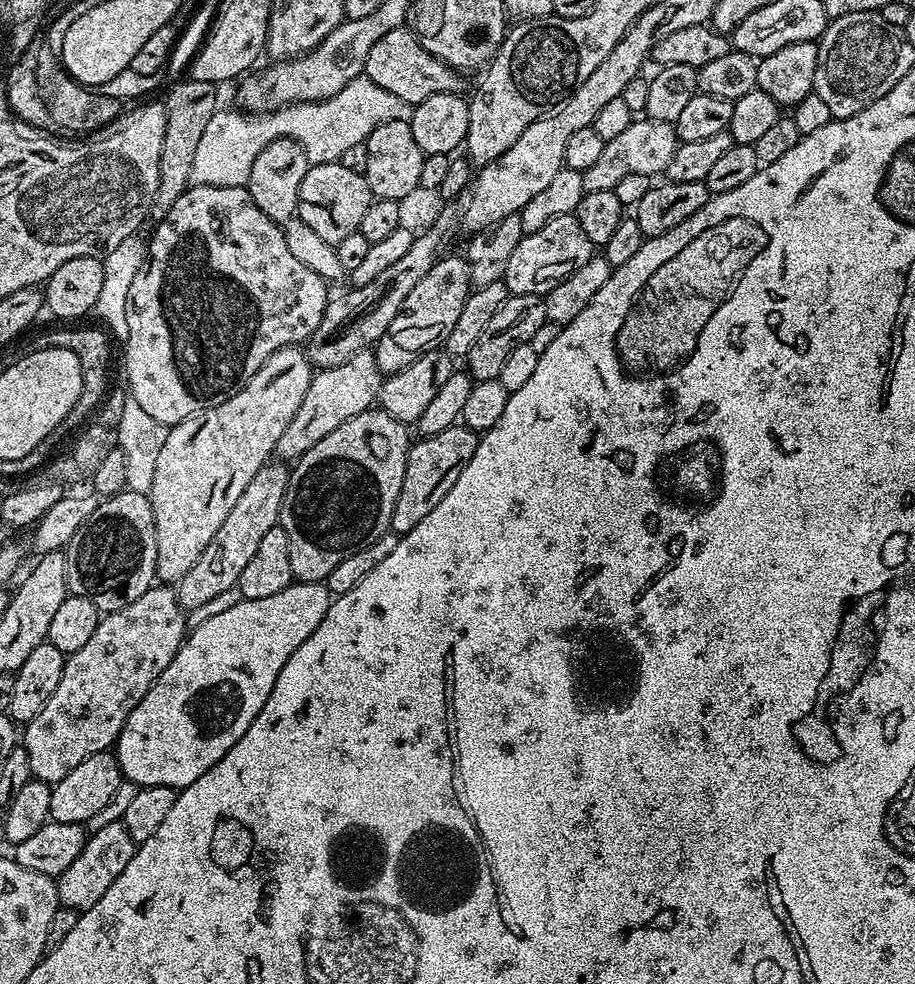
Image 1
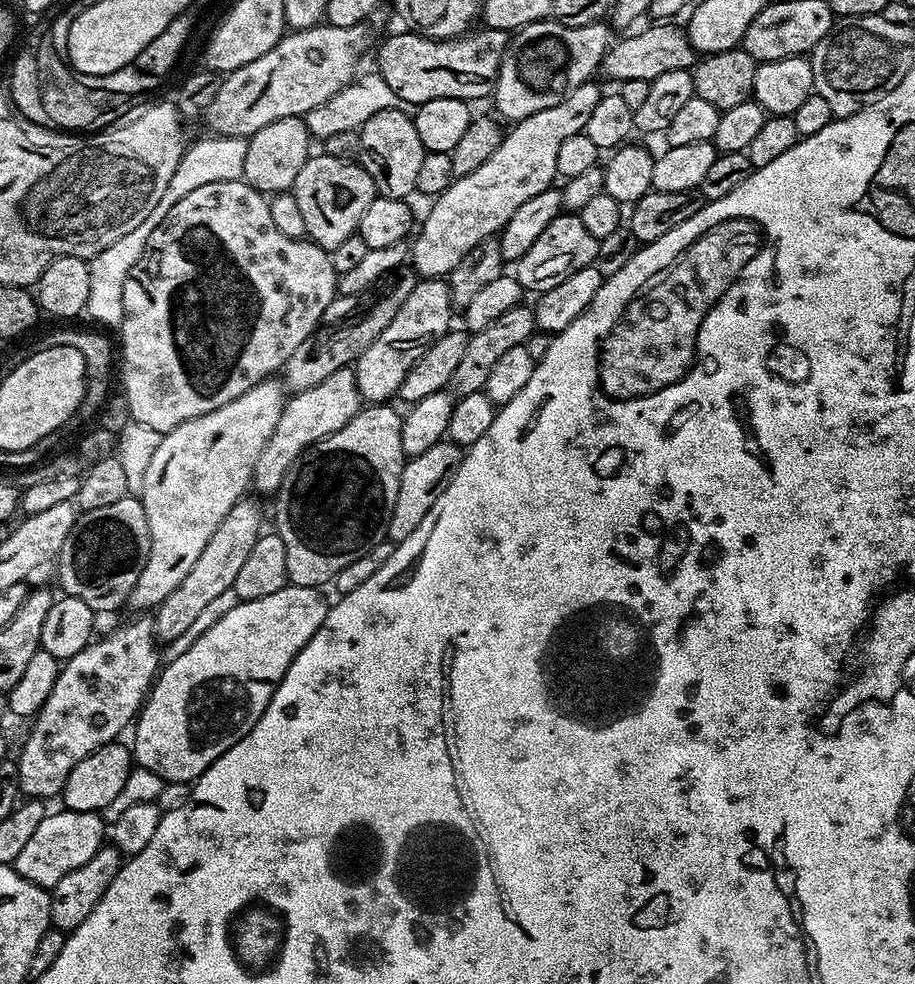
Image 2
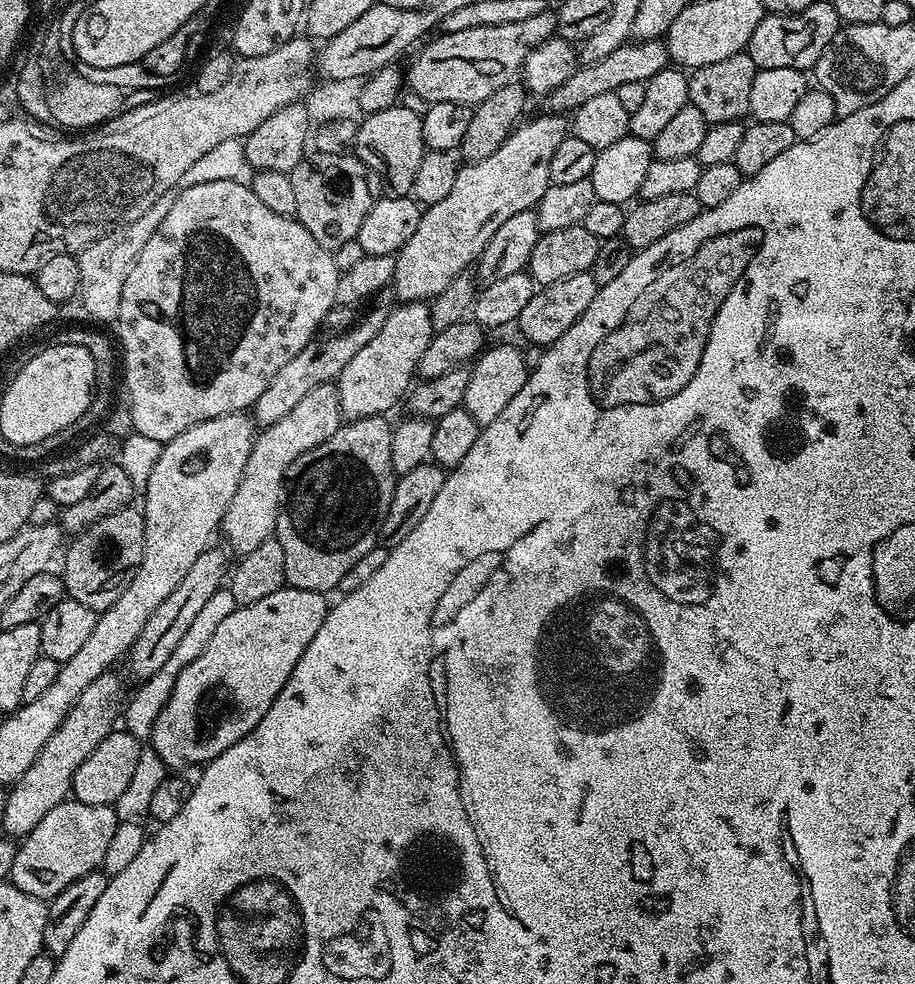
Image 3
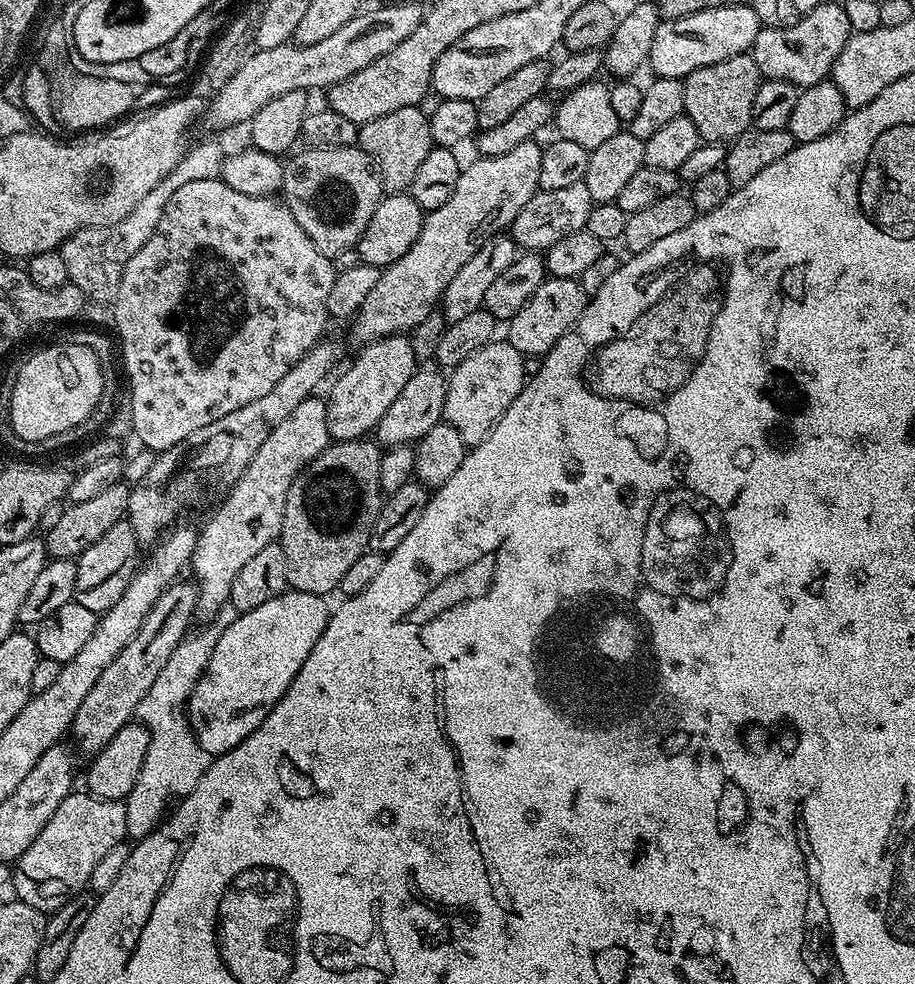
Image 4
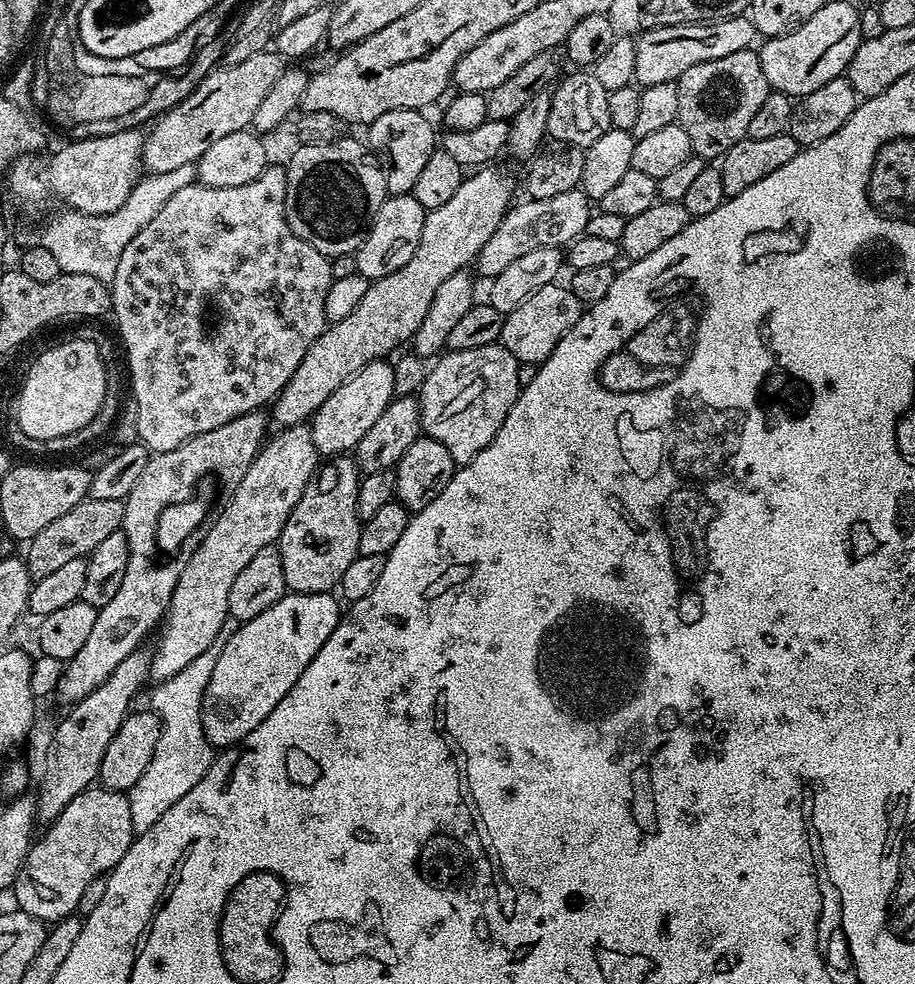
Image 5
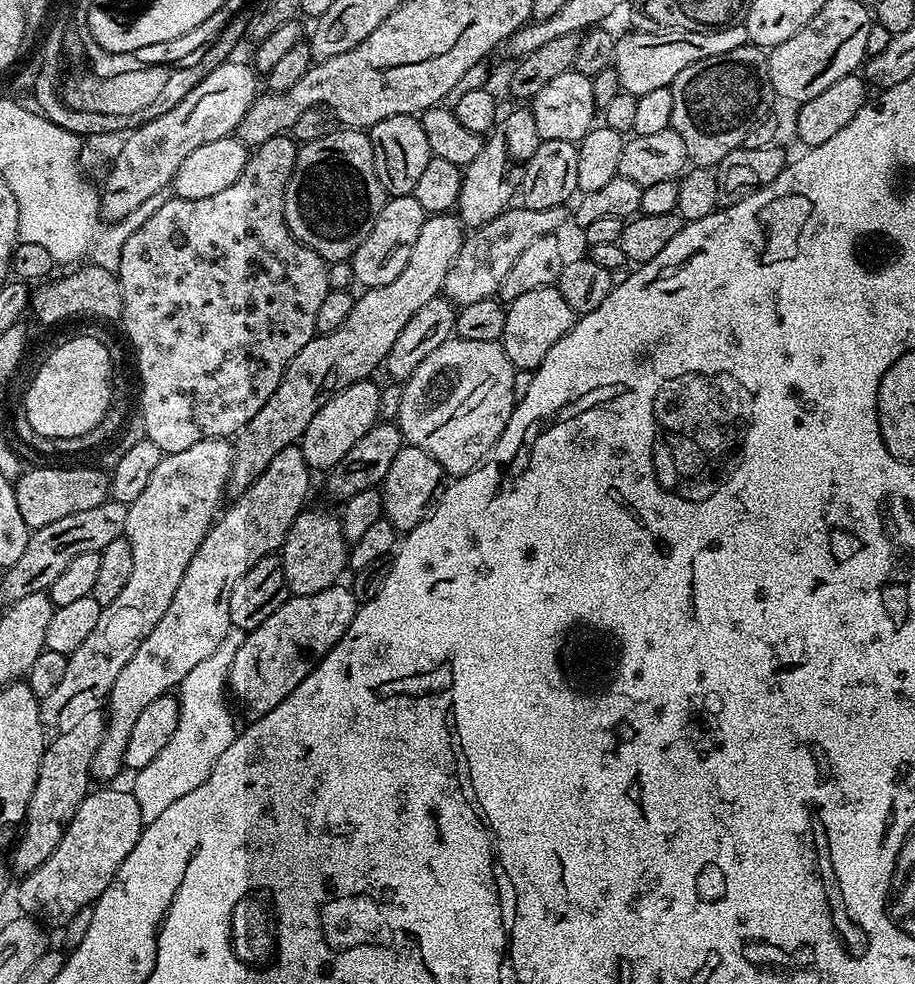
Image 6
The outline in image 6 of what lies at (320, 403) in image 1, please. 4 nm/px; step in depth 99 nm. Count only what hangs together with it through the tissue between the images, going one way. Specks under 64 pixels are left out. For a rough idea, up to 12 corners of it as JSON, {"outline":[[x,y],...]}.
{"outline":[[296,444],[209,528],[108,691],[93,777],[226,638],[230,590],[305,511]]}

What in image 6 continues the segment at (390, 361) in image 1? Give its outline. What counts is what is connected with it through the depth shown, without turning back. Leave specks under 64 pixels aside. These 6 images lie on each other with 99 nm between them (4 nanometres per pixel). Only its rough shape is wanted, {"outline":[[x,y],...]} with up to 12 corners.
{"outline":[[359,380],[322,407],[298,447],[331,470],[379,421],[381,385]]}

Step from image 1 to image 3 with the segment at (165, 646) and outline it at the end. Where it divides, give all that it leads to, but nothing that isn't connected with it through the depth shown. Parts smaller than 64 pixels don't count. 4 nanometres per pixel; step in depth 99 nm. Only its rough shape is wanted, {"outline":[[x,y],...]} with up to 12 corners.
{"outline":[[103,672],[34,766],[7,789],[23,838],[69,799],[74,770],[117,727],[120,680]]}

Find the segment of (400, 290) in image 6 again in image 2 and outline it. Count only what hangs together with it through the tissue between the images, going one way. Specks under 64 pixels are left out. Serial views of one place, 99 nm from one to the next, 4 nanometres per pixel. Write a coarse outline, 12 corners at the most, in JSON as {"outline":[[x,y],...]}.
{"outline":[[589,82],[505,131],[431,201],[417,277],[449,277],[553,187],[558,149],[601,95]]}

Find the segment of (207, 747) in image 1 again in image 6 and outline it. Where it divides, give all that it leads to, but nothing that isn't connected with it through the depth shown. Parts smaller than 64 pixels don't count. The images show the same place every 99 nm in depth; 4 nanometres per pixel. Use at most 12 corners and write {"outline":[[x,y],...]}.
{"outline":[[351,587],[289,595],[245,635],[228,688],[274,710],[346,634]]}

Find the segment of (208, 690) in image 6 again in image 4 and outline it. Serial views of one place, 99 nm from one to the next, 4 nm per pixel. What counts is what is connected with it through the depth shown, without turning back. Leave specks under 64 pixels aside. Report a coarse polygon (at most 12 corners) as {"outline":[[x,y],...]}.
{"outline":[[229,602],[170,654],[136,716],[150,734],[124,801],[133,841],[213,762],[188,724],[188,695],[218,638]]}

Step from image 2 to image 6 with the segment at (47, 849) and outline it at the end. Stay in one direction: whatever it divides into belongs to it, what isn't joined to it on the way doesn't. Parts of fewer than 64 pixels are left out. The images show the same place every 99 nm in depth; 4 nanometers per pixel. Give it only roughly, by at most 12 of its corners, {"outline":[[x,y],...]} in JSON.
{"outline":[[89,791],[54,854],[19,881],[25,917],[67,926],[145,825],[134,794]]}

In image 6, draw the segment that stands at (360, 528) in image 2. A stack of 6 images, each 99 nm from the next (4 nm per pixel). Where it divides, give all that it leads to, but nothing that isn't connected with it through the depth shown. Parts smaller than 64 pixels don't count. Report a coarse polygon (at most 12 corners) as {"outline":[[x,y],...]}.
{"outline":[[335,511],[299,512],[280,556],[289,593],[333,587],[349,547]]}

